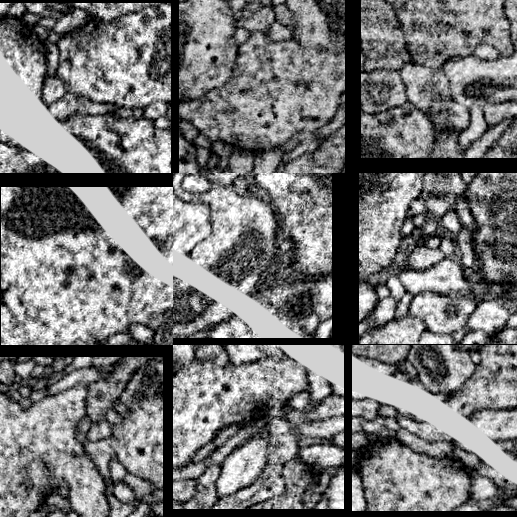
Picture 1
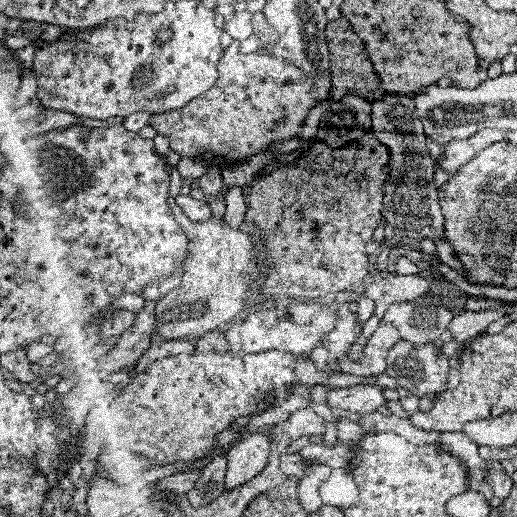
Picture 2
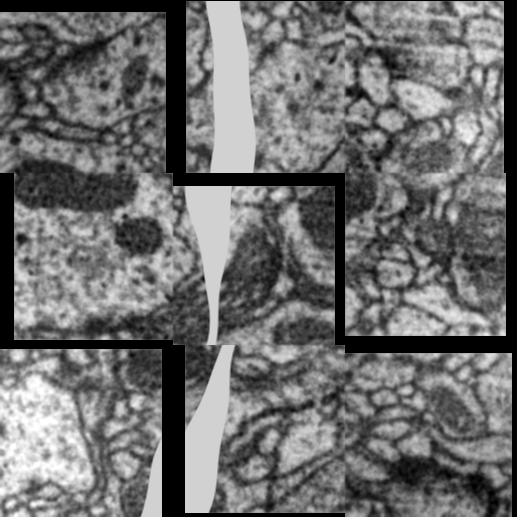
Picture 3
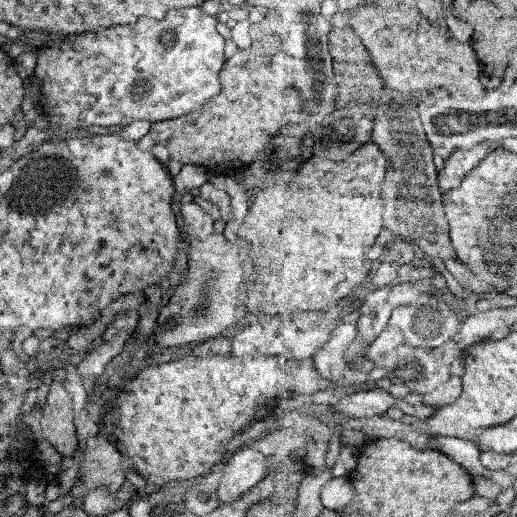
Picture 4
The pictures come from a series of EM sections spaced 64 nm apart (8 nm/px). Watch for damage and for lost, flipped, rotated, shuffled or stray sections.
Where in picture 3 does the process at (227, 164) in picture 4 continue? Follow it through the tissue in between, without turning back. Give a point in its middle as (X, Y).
(298, 107)

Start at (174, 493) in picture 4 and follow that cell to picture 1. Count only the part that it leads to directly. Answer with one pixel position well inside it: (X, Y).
(181, 491)

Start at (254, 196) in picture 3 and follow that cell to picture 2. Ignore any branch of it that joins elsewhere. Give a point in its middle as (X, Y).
(211, 183)

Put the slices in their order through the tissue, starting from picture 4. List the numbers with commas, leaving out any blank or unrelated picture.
4, 2, 1, 3

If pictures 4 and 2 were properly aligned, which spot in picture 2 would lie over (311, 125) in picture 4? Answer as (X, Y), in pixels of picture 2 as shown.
(308, 118)

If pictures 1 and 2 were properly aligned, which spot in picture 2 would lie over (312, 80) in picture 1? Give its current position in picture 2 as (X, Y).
(290, 89)

